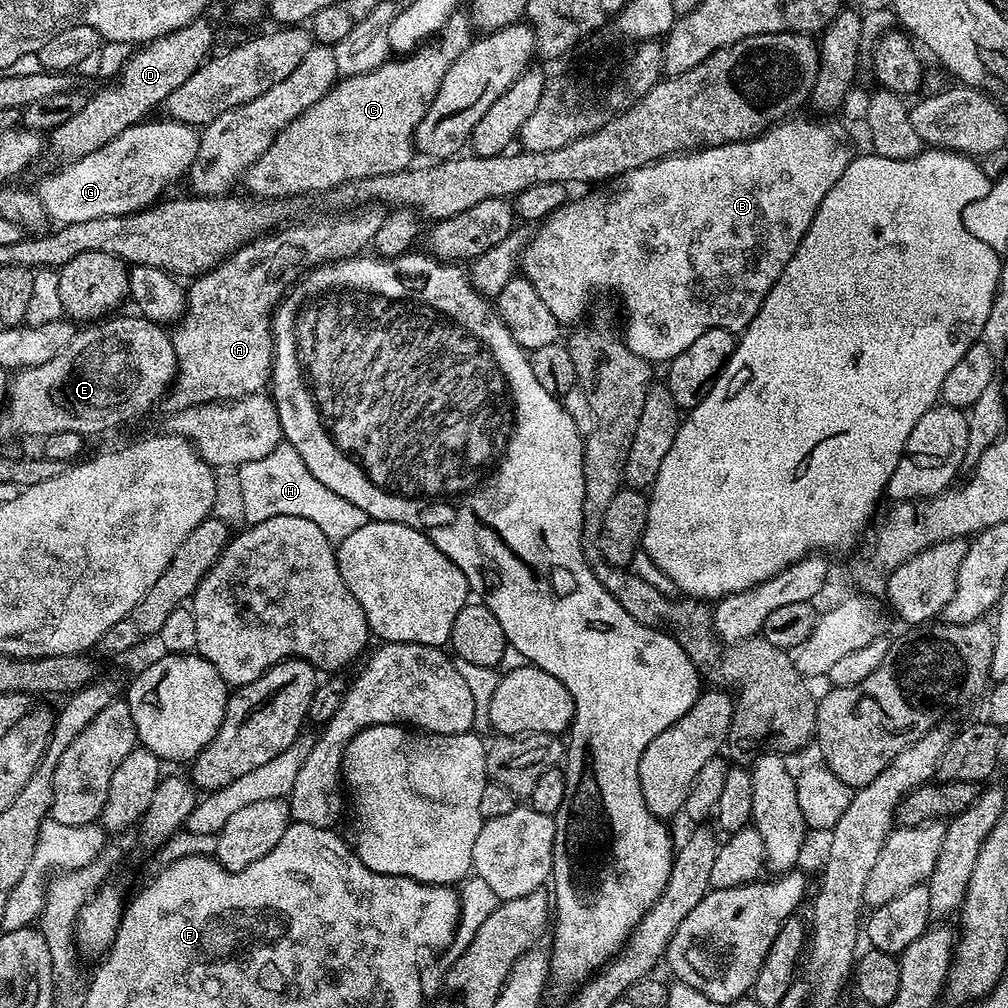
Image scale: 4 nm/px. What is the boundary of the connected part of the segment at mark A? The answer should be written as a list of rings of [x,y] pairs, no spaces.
[[[364,206],[351,214],[328,215],[332,216],[326,217],[325,220],[304,220],[301,224],[288,222],[271,232],[266,232],[263,236],[258,236],[255,240],[251,240],[249,244],[243,244],[236,252],[227,256],[217,268],[211,268],[209,272],[204,272],[202,275],[195,277],[189,283],[192,285],[187,285],[187,304],[184,314],[174,324],[176,332],[173,331],[171,333],[174,354],[176,355],[176,379],[172,381],[172,387],[166,393],[166,404],[169,404],[170,409],[179,410],[186,407],[196,407],[199,404],[242,400],[246,395],[263,392],[269,387],[272,378],[272,314],[276,311],[277,304],[284,299],[292,285],[299,281],[302,274],[313,268],[320,267],[321,264],[326,264],[333,260],[347,260],[350,256],[357,256],[363,253],[371,245],[374,233],[381,228],[386,212],[380,206]]]

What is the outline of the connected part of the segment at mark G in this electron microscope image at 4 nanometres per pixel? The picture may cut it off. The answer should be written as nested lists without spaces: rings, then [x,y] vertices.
[[[163,119],[130,126],[118,138],[106,142],[106,146],[98,146],[92,154],[65,163],[61,172],[46,177],[38,187],[38,195],[49,221],[73,224],[90,222],[90,218],[143,212],[157,203],[175,180],[187,177],[198,154],[200,132],[191,124]]]

